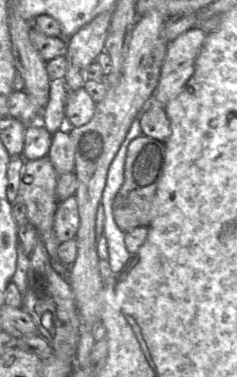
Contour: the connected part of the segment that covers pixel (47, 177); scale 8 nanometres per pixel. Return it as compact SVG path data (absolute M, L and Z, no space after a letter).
M48 156L36 160L25 160L24 167L20 174L18 196L26 206L27 221L36 228L38 236L46 247L52 268L59 275L66 278L71 265L65 265L60 260L58 256L58 246L60 243L53 229L54 214L58 204L58 199L55 193L57 179L58 173Z

